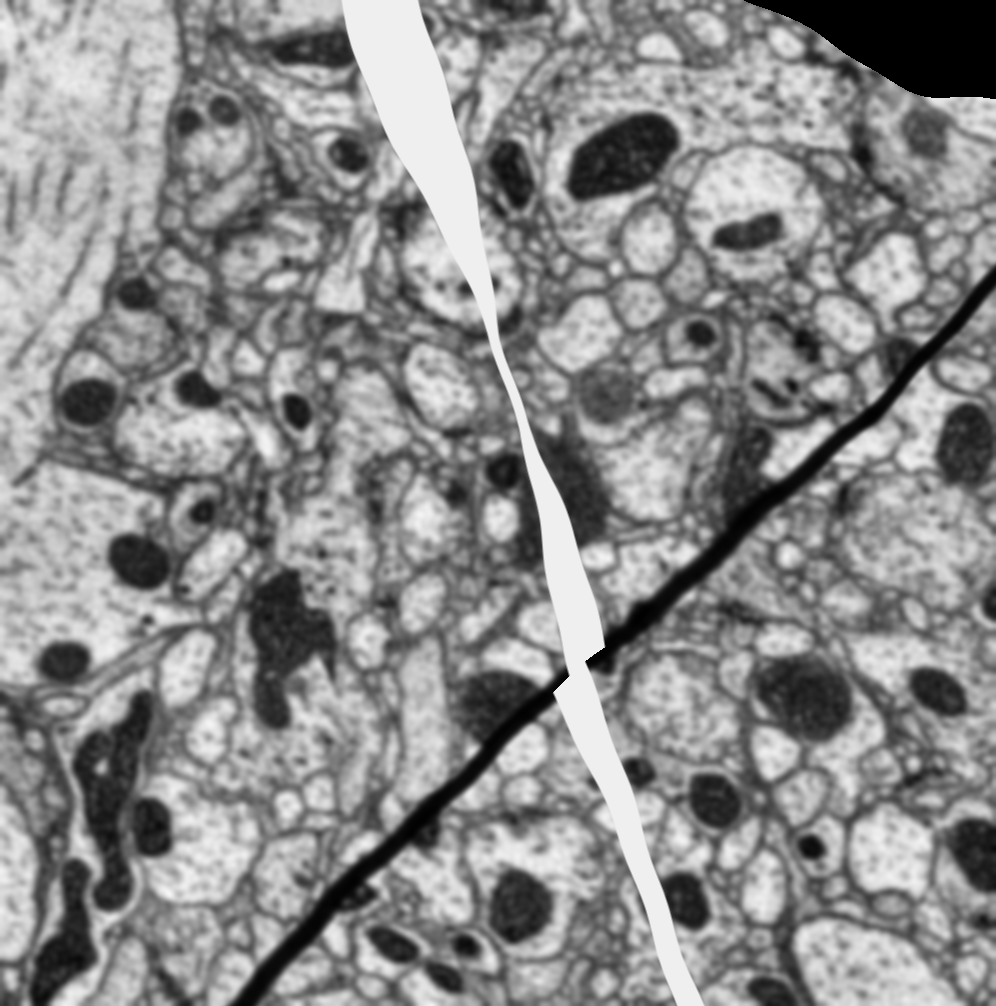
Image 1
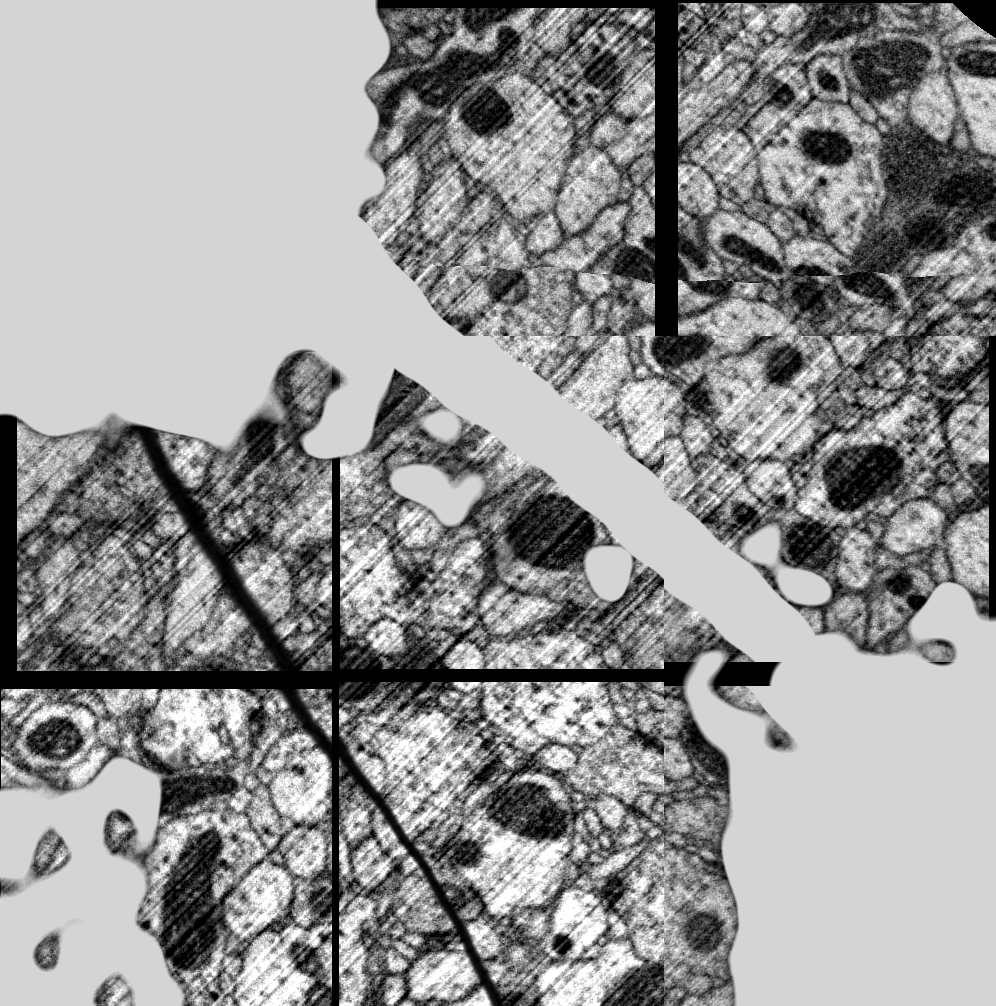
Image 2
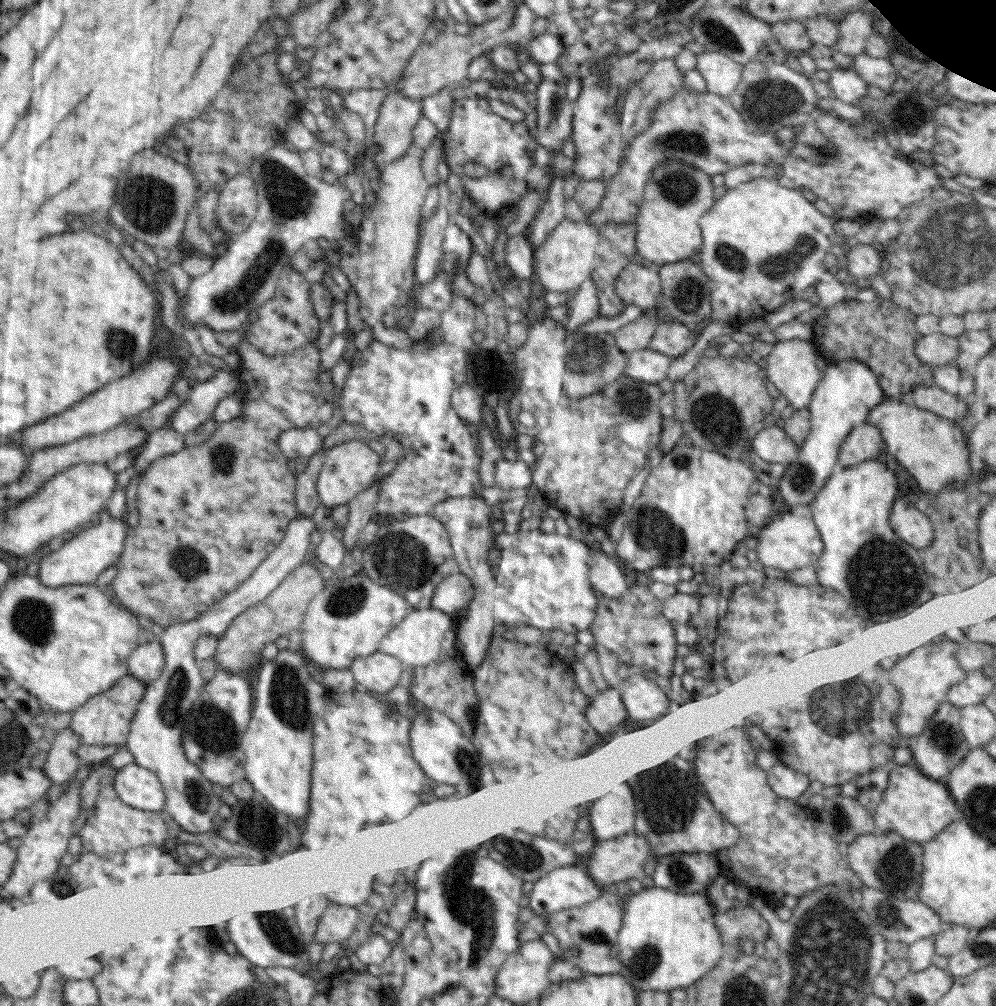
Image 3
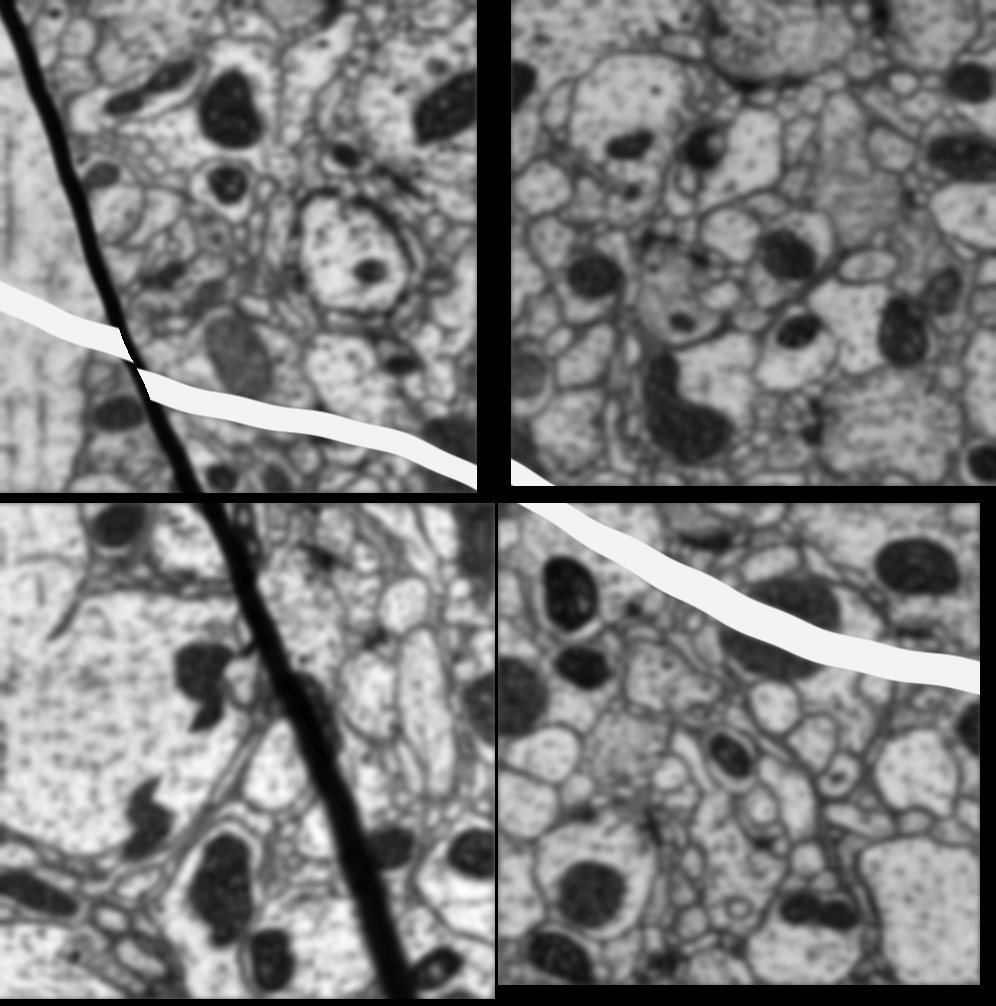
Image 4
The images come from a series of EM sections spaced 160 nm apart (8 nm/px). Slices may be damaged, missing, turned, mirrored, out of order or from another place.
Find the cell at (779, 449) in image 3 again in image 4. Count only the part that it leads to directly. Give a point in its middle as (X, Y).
(721, 295)

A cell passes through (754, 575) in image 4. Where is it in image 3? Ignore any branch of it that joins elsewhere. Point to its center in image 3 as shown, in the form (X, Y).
(643, 699)

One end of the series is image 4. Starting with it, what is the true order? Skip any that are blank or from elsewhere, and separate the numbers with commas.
4, 1, 2, 3

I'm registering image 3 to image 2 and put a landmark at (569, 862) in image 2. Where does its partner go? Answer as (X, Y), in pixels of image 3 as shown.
(716, 556)

